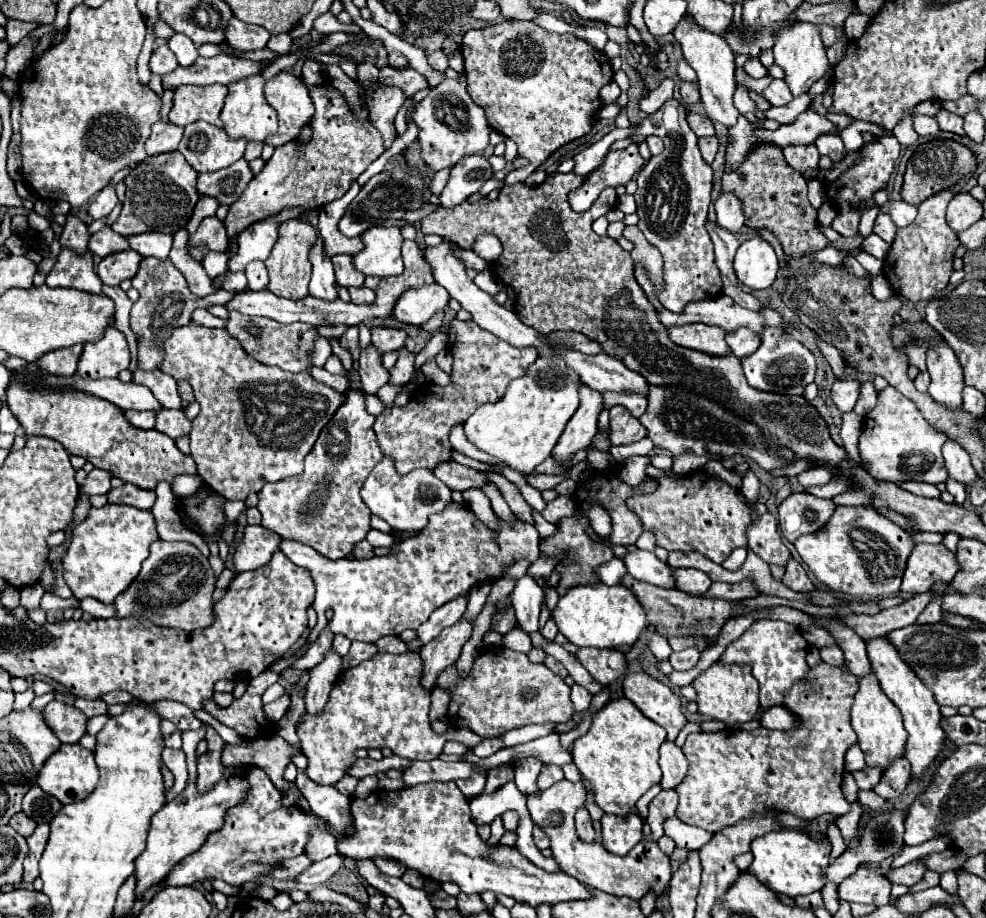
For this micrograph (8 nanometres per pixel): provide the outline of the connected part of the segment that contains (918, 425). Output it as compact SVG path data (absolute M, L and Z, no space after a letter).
M888 386L878 394L878 404L864 418L864 430L860 436L858 450L862 460L868 462L868 474L876 480L914 480L940 484L948 478L948 470L944 468L942 458L942 444L946 440L948 436L928 424L912 400L908 400L896 388Z

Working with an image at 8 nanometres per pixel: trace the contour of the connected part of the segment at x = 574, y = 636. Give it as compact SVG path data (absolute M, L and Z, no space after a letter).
M602 582L596 584L578 584L572 586L564 596L560 596L558 604L550 616L556 622L556 628L564 638L576 646L594 646L594 648L616 648L616 646L632 646L636 644L640 632L646 628L646 612L638 604L636 596L622 586L606 586Z

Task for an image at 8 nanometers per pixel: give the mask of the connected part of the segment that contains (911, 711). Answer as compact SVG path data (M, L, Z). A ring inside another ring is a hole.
M888 636L868 638L866 640L866 652L868 652L872 670L874 670L876 678L878 678L878 684L880 684L882 692L898 706L898 710L904 716L904 728L908 730L906 758L912 764L912 774L914 776L920 776L934 762L934 758L940 754L940 750L942 750L942 746L946 742L944 730L940 726L940 720L942 720L940 706L936 704L932 692L912 672L912 668L906 666L906 662L900 658L896 646L890 644Z

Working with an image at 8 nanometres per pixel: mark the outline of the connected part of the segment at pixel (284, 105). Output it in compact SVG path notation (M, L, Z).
M280 72L272 80L266 82L264 88L266 102L278 112L278 132L268 136L270 146L282 146L292 142L302 132L304 124L314 116L314 104L308 96L308 88L304 82L288 72Z

